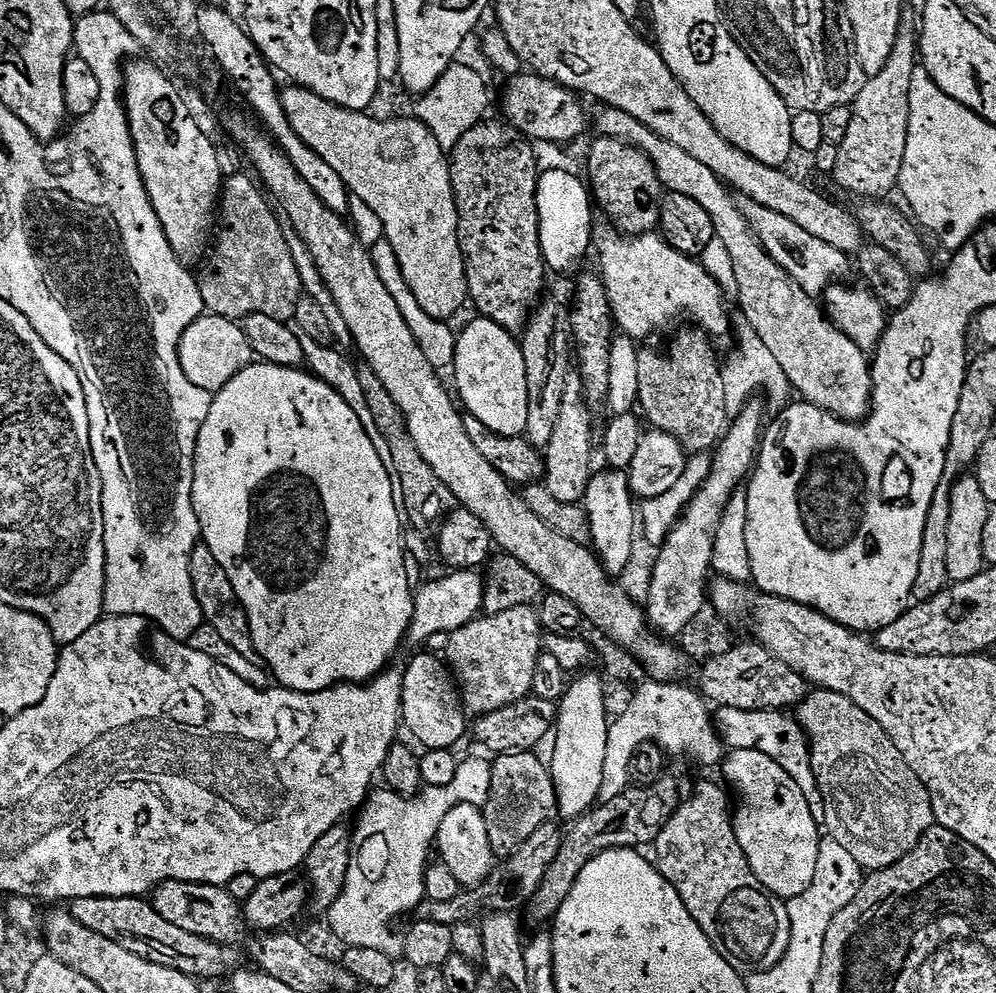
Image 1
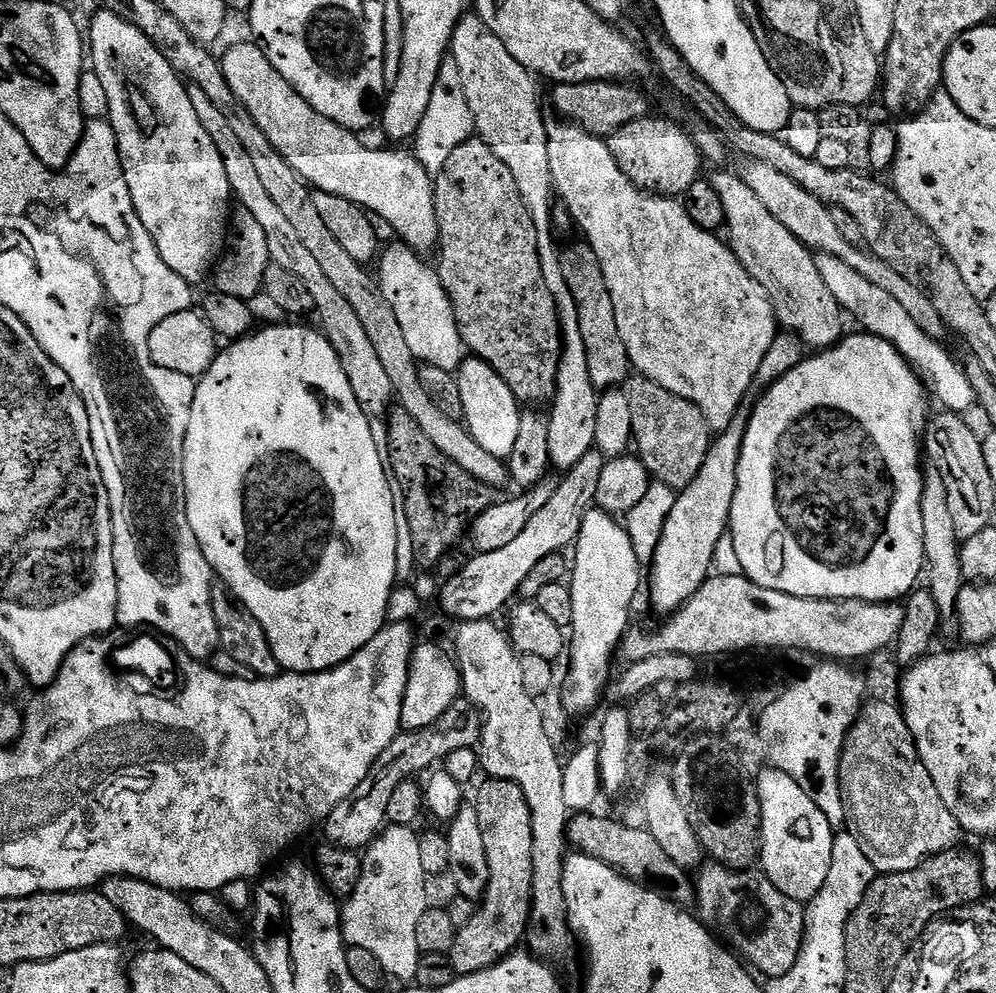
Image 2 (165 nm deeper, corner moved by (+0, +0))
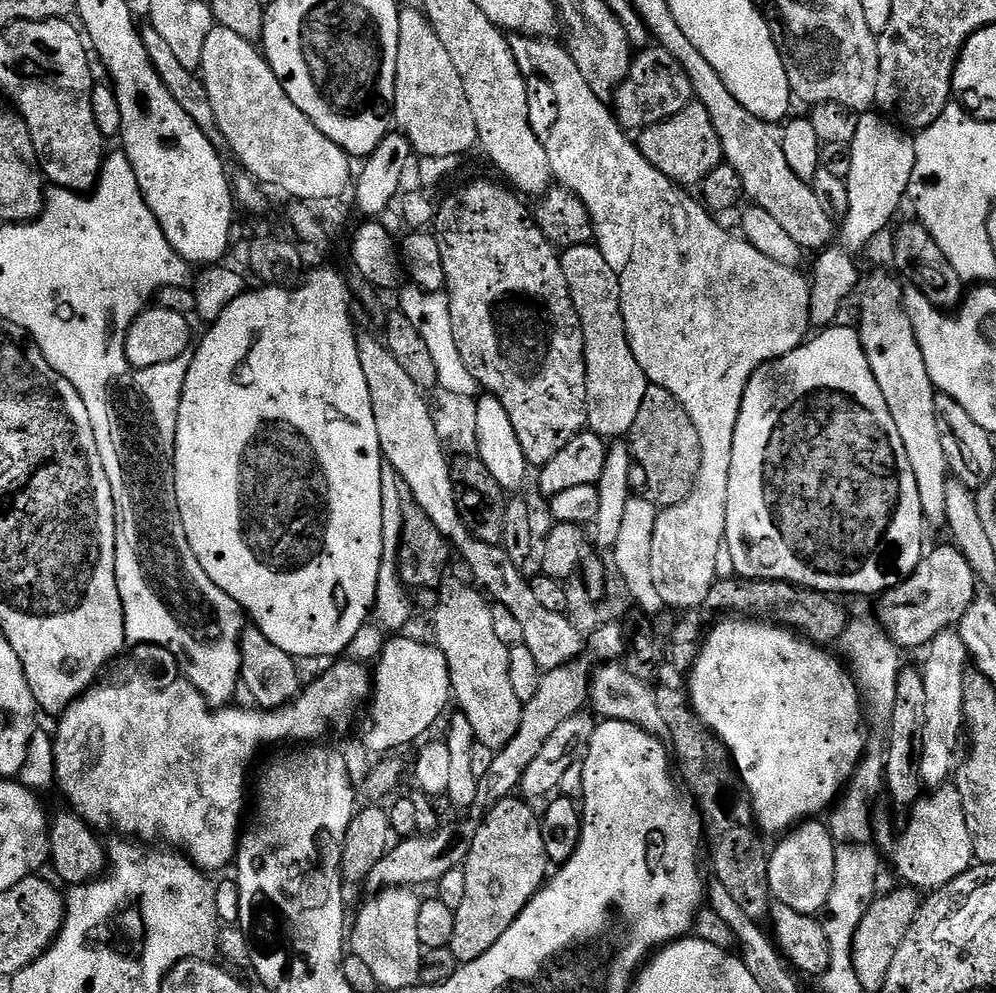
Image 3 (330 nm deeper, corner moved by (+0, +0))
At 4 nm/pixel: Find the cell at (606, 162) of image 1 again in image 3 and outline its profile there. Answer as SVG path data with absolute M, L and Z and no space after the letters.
M698 103L687 104L678 114L669 120L651 124L638 136L638 147L659 172L666 174L675 184L681 186L699 186L723 160L722 142L718 138L718 130L714 130L714 122L710 122L710 114L706 106Z

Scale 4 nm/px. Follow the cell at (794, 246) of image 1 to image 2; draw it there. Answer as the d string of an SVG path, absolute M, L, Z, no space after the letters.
M823 254L816 256L816 265L822 274L822 282L834 294L834 298L840 304L845 313L856 316L856 320L861 324L863 331L870 336L880 336L884 340L889 340L897 350L899 350L905 360L916 369L917 373L930 385L930 392L937 396L944 403L943 407L947 411L957 414L967 413L967 408L971 404L977 403L978 397L975 390L968 381L968 372L960 369L959 364L952 360L952 356L943 347L941 341L930 338L910 318L905 307L901 306L891 294L886 294L882 286L874 286L874 282L866 282L858 270L850 270L846 262L842 262L833 256Z

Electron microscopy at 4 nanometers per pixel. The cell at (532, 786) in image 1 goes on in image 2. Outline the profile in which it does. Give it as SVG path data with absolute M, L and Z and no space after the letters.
M485 779L480 793L474 797L478 810L478 826L482 826L482 842L486 842L486 862L490 862L490 882L488 893L479 901L474 918L466 926L458 929L454 946L446 953L448 961L454 966L457 977L478 974L505 960L521 947L528 931L528 919L532 909L532 887L534 886L534 834L532 833L532 815L526 802L526 794L514 782L509 780Z

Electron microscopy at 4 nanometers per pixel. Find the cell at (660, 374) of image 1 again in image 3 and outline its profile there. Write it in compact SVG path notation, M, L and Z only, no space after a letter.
M649 384L646 395L642 397L642 407L638 409L638 418L629 430L627 443L632 449L632 459L644 471L644 480L648 483L647 495L661 509L682 502L694 490L698 478L698 466L702 466L702 446L698 446L698 430L690 422L690 414L662 386Z

